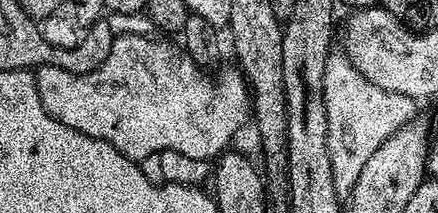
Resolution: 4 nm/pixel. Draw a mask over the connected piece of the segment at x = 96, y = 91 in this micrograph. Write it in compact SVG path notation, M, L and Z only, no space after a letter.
M117 35L109 57L97 69L84 75L60 67L40 67L34 72L41 105L49 117L69 125L69 129L111 143L125 157L144 161L161 151L185 153L200 161L215 161L232 146L231 138L249 123L249 99L241 99L237 89L227 89L227 74L220 70L212 81L178 46L158 43L145 35Z

